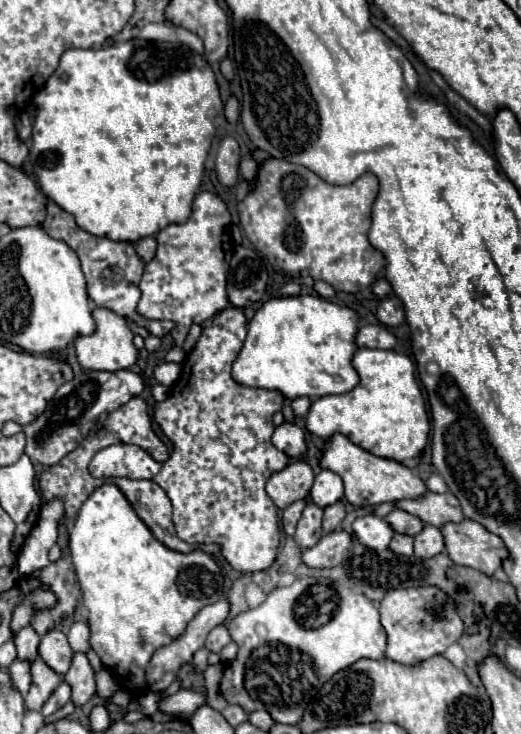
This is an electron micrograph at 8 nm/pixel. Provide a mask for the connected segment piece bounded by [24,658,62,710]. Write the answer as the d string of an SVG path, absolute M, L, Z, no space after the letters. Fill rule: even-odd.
M36 658L32 664L32 686L26 694L26 708L28 710L40 710L42 704L48 700L48 696L54 692L54 688L62 682L62 676L56 674L44 660Z

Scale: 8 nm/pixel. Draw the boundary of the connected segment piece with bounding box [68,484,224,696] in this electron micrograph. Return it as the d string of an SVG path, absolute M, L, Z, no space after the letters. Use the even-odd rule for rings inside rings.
M104 484L96 488L82 504L78 518L70 530L68 548L76 568L84 606L90 612L88 628L92 650L100 656L102 664L114 672L124 690L128 690L132 696L148 692L146 666L152 654L178 638L186 630L188 622L206 604L214 604L224 598L222 572L218 564L202 550L180 554L158 542L146 528L146 524L136 516L126 496L114 484Z

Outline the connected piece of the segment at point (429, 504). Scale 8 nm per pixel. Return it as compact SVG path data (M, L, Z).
M428 492L416 500L396 500L394 502L396 508L418 516L424 524L432 524L432 526L444 526L446 522L462 522L464 514L460 508L458 498L452 492L446 494L434 494Z

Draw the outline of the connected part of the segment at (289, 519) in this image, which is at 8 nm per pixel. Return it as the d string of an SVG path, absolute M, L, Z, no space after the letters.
M308 498L296 500L296 502L292 502L292 504L284 510L284 514L282 514L282 526L284 526L284 532L286 532L288 536L294 534L296 522L298 522L298 518L300 518L300 514L302 514L302 510L304 510L306 504L308 504Z

